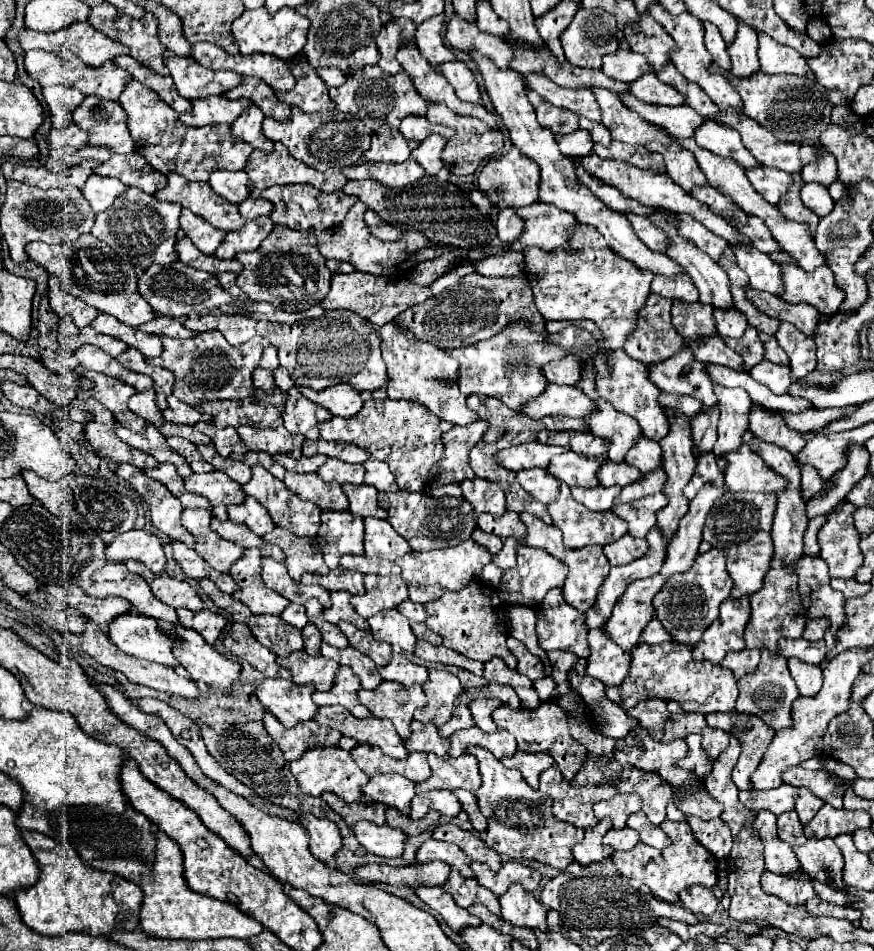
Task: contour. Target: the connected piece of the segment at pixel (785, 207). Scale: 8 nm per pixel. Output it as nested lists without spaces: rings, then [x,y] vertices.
[[[792,174],[792,178],[794,178],[794,182],[792,182],[788,194],[782,196],[782,200],[778,204],[778,210],[782,212],[782,216],[786,216],[786,220],[810,224],[810,232],[816,232],[818,216],[814,212],[810,212],[810,208],[806,208],[802,204],[802,200],[800,200],[800,186],[804,184],[802,176],[800,174]]]

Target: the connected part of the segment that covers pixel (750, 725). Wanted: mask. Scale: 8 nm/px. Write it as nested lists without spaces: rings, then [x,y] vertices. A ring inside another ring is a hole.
[[[714,712],[704,716],[710,728],[722,728],[734,736],[738,736],[742,752],[732,770],[732,780],[738,790],[750,790],[750,774],[758,768],[770,740],[774,738],[774,730],[766,728],[758,716],[746,716],[744,712]]]

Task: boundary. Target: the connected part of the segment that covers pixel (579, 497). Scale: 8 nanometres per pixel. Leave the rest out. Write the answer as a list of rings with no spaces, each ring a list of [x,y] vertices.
[[[598,486],[598,488],[592,488],[592,490],[586,490],[586,488],[572,488],[572,496],[576,502],[584,504],[586,508],[590,510],[610,510],[616,496],[618,496],[620,488],[618,486],[610,486],[610,488],[604,488],[604,486]]]

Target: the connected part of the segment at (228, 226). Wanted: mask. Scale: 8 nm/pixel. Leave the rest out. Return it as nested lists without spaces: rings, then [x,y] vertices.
[[[170,172],[168,184],[154,196],[162,202],[178,202],[184,208],[192,210],[196,216],[208,220],[214,228],[226,232],[238,230],[244,224],[238,206],[222,200],[222,196],[218,196],[208,182],[190,182],[184,176]]]

